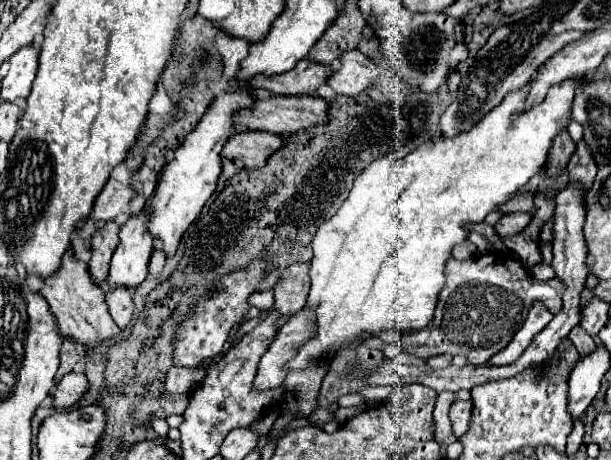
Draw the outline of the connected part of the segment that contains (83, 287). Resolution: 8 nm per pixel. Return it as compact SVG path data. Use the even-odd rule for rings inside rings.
M71 248L65 252L61 268L55 274L43 278L43 288L39 292L49 302L49 308L57 318L61 336L75 338L77 342L83 344L83 348L89 348L97 340L111 340L113 336L119 334L119 326L113 322L113 318L107 312L105 292L101 290L99 284L91 280L87 264L79 262Z

